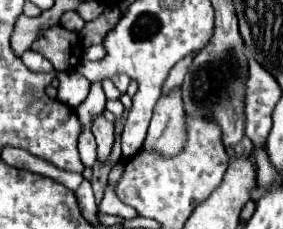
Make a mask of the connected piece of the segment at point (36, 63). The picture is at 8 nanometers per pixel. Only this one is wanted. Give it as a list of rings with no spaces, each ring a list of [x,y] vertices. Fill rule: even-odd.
[[[26,50],[26,52],[22,54],[22,62],[24,62],[30,70],[34,70],[34,72],[54,72],[54,66],[52,66],[46,58],[42,58],[40,54],[36,54],[34,50]]]

